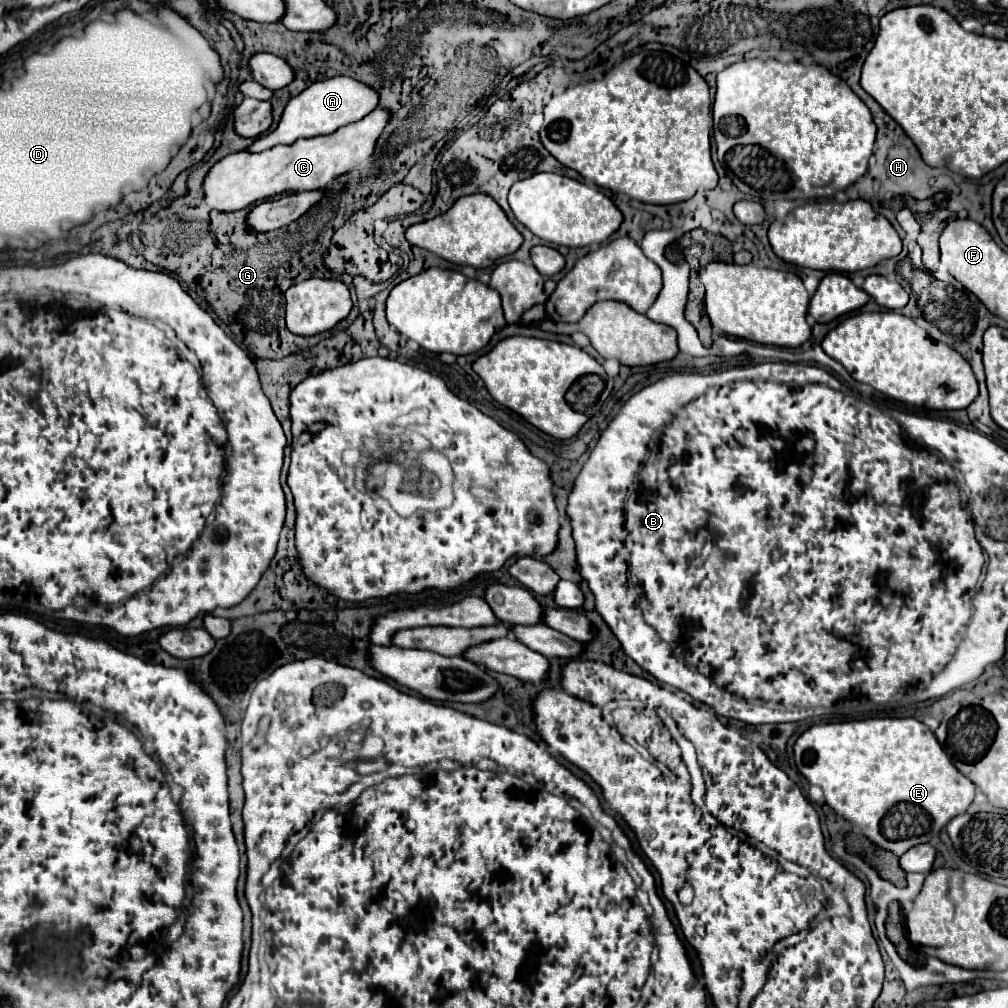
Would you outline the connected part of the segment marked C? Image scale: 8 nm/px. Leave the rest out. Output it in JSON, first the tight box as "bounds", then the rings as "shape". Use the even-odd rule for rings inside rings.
{"bounds":[203,107,391,211],"shape":[[[375,107],[367,117],[351,125],[339,127],[331,135],[319,135],[311,139],[299,139],[291,145],[275,145],[261,153],[231,153],[215,163],[205,179],[203,193],[209,207],[217,211],[239,211],[251,203],[271,197],[283,191],[313,191],[327,187],[335,177],[353,171],[371,159],[377,139],[385,131],[391,119],[391,111],[385,107]]]}

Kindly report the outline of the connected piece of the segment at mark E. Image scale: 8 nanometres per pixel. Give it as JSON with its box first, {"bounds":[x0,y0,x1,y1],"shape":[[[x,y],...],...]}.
{"bounds":[795,717,975,857],"shape":[[[911,717],[811,725],[795,741],[795,765],[811,785],[823,789],[825,801],[833,811],[859,825],[865,837],[897,857],[915,845],[929,843],[953,817],[961,815],[975,797],[975,785],[947,759],[933,731]]]}

